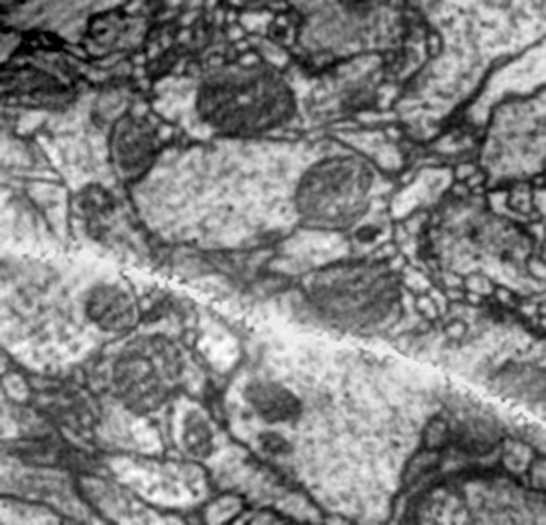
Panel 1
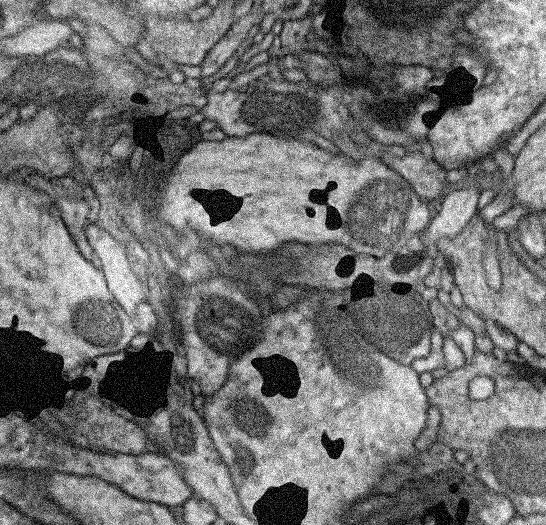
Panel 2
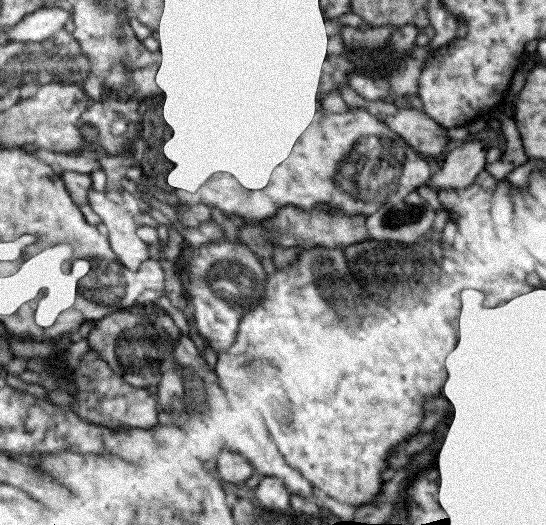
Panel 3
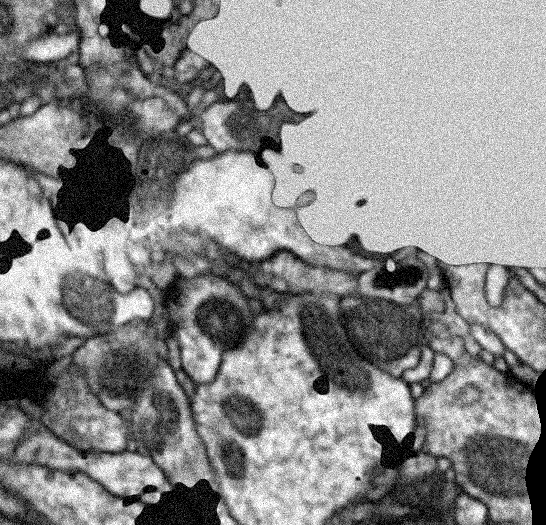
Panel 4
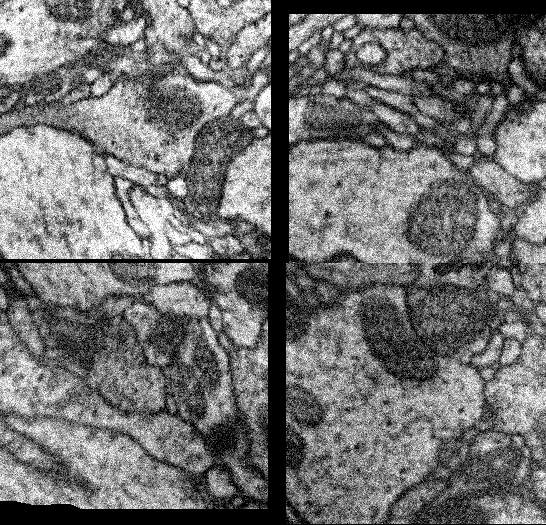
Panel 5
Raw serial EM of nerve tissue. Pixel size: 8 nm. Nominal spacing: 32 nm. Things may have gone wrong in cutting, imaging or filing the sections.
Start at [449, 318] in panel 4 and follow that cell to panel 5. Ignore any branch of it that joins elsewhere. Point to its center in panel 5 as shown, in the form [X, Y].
[524, 305]

